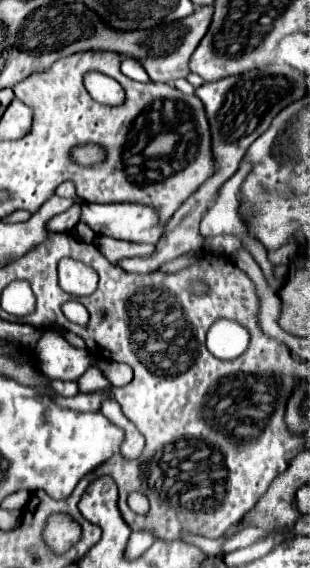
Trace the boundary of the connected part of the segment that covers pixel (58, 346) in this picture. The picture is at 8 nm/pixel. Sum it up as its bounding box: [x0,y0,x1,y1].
[36,330,92,380]

